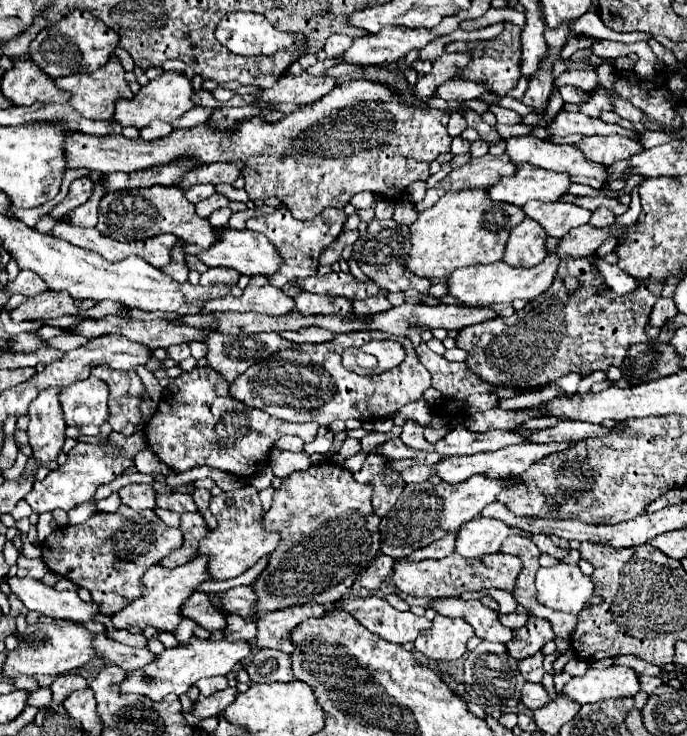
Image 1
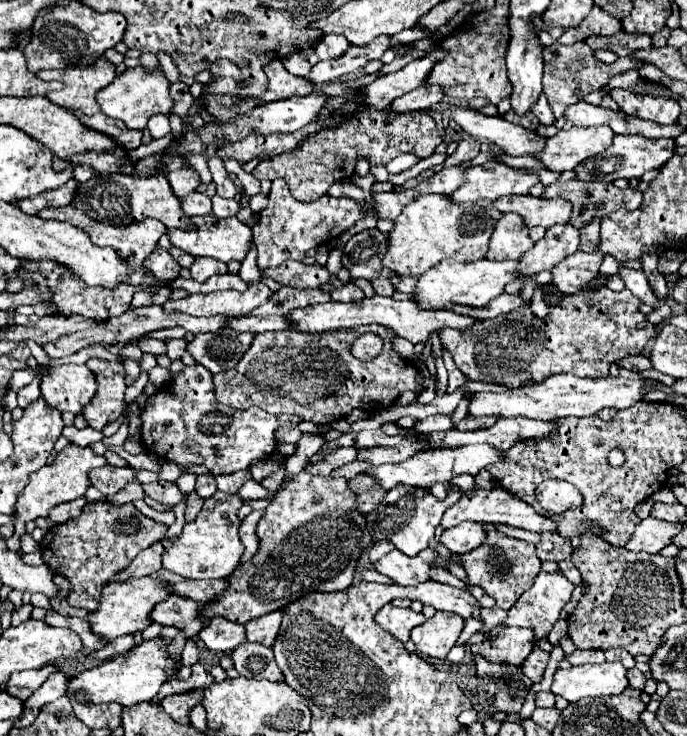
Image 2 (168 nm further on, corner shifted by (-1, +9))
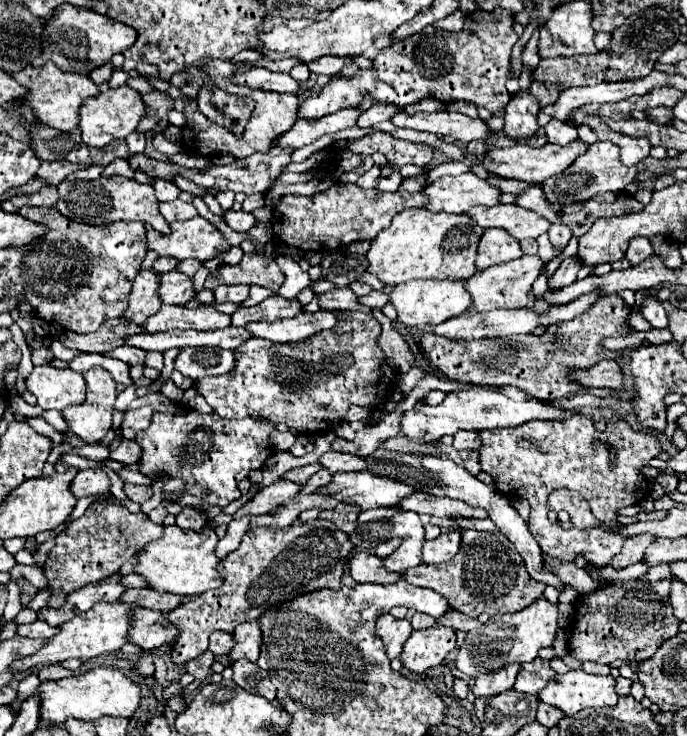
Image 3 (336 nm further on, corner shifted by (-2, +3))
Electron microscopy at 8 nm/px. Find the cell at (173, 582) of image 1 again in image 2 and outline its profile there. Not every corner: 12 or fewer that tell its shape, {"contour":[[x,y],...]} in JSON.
{"contour":[[151,576],[109,582],[87,616],[93,634],[113,640],[149,626],[169,596]]}

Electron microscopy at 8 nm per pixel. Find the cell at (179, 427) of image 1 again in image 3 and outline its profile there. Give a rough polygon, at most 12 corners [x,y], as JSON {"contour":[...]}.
{"contour":[[154,412],[140,472],[220,508],[272,454],[270,420]]}

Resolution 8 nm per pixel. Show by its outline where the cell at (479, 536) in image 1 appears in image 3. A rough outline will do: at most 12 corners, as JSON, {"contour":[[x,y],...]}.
{"contour":[[460,532],[424,542],[422,562],[440,564],[460,550]]}

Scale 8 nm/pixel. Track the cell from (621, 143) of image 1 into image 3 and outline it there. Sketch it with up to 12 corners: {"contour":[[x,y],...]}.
{"contour":[[582,140],[492,148],[482,164],[502,176],[544,182],[590,148]]}

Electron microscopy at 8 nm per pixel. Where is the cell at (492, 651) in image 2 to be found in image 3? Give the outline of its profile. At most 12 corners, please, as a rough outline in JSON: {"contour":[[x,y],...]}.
{"contour":[[520,664],[478,674],[474,696],[492,696],[512,688]]}

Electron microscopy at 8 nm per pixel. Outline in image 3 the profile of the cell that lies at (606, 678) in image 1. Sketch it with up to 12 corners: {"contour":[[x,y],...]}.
{"contour":[[556,674],[538,698],[572,716],[616,706],[616,680]]}

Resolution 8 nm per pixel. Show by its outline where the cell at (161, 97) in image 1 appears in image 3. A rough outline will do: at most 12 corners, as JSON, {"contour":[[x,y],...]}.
{"contour":[[130,86],[90,96],[82,140],[102,148],[136,132],[146,104]]}

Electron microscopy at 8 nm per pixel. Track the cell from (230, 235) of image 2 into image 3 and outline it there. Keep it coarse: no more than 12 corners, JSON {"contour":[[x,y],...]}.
{"contour":[[202,216],[164,236],[146,226],[148,248],[178,260],[212,260],[230,250]]}

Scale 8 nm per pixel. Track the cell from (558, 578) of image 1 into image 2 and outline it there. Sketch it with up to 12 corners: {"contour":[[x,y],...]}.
{"contour":[[539,572],[499,626],[531,628],[533,644],[551,632],[573,586],[561,572]]}

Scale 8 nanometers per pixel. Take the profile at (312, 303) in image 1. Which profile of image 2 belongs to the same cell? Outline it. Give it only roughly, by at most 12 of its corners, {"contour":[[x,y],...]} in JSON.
{"contour":[[283,286],[253,316],[285,316],[295,308],[331,300],[319,288]]}

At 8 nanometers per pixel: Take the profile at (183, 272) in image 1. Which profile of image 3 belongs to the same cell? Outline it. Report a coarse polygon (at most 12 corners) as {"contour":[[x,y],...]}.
{"contour":[[138,272],[124,318],[144,324],[160,310],[160,272]]}

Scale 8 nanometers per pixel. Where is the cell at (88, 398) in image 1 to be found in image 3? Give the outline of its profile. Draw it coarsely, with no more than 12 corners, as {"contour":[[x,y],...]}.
{"contour":[[36,366],[26,388],[44,410],[86,398],[84,376]]}

